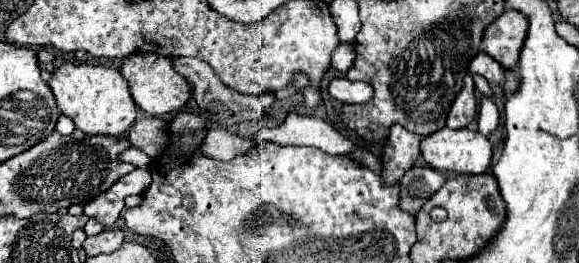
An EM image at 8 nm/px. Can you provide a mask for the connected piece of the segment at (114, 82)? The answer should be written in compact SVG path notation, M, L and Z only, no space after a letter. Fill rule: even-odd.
M67 62L53 72L49 78L49 88L55 94L59 110L89 136L119 136L125 134L135 122L137 106L129 94L127 82L115 68Z

